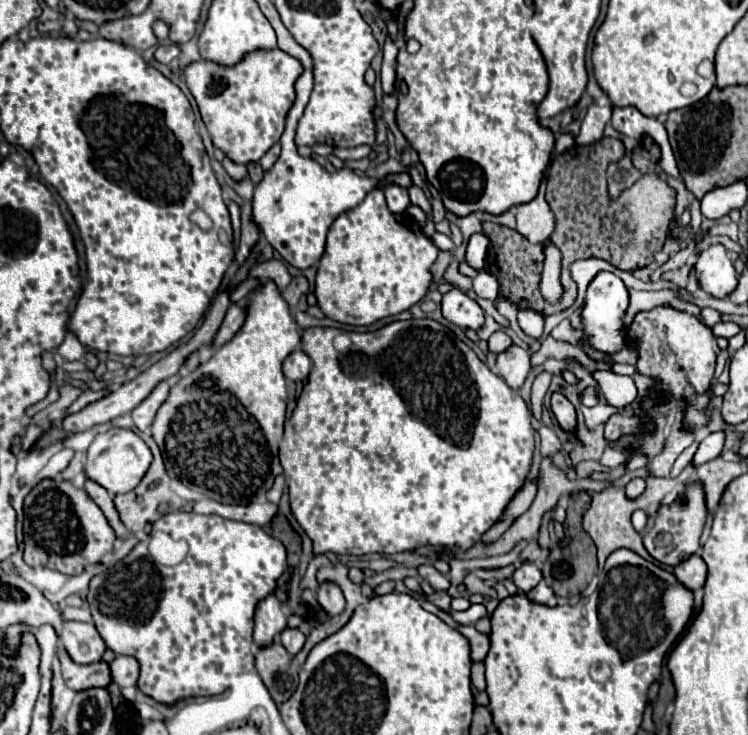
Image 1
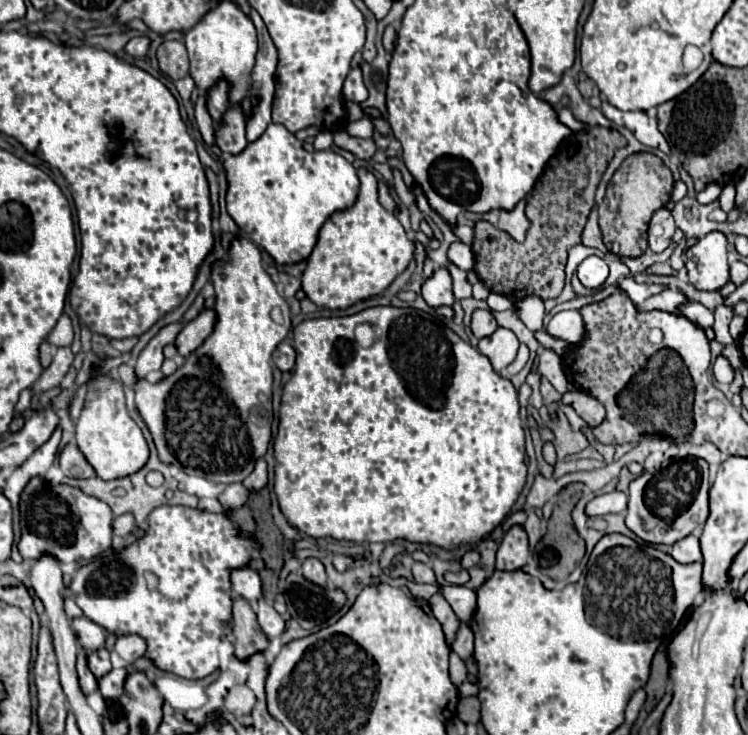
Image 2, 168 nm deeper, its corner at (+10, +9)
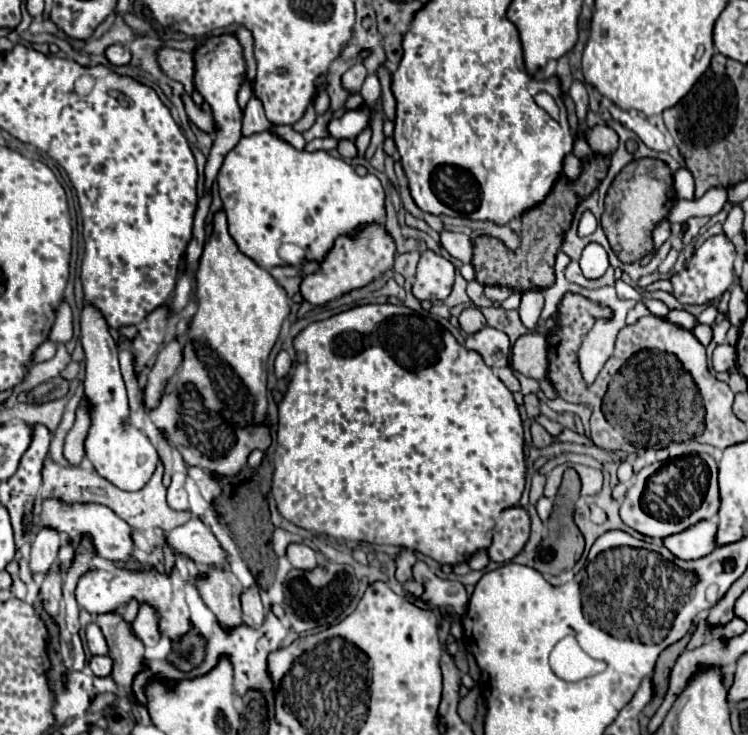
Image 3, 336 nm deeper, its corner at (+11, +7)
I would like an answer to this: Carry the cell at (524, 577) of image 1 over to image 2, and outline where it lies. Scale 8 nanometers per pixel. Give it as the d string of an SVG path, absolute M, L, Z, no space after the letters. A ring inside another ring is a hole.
M514 526L504 534L502 544L498 546L496 568L498 570L508 570L508 572L520 570L526 564L528 556L530 556L530 550L528 550L526 532L524 532L524 528Z

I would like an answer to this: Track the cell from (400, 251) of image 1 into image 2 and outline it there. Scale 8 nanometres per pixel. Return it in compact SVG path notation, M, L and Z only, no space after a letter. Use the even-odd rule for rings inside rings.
M360 168L358 178L360 178L360 192L358 192L356 204L342 212L334 212L324 222L324 226L318 232L318 242L308 258L308 266L302 274L302 290L306 292L306 296L316 306L330 308L330 310L346 310L354 306L356 302L380 296L396 280L396 276L402 274L408 268L408 264L414 260L414 240L408 238L398 218L392 212L384 210L378 202L376 176L368 172L366 168Z

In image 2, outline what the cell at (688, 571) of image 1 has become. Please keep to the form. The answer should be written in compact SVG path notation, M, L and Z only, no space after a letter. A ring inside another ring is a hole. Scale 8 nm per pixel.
M690 534L682 540L678 540L676 544L670 546L668 554L680 562L680 564L692 564L692 562L702 562L702 552L700 552L700 544L698 544L698 536Z

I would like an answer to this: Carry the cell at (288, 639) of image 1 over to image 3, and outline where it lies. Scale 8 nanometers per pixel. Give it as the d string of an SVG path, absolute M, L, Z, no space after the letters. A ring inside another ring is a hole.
M253 586L253 588L247 588L241 592L241 610L243 610L243 622L247 626L257 628L265 620L259 588Z

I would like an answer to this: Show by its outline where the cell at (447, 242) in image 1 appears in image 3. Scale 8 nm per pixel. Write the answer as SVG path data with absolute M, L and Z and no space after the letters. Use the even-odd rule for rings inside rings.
M425 250L421 252L417 276L413 282L413 296L417 300L445 300L453 286L453 264L443 256Z

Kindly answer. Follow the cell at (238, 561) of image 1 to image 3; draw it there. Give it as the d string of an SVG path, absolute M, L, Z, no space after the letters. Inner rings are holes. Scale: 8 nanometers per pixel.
M191 560L187 564L187 568L189 568L187 580L181 578L177 570L173 570L171 576L159 574L159 572L141 574L141 572L125 572L125 570L93 570L93 572L87 572L85 576L81 576L81 580L75 588L75 598L77 598L79 608L87 610L93 616L103 614L103 612L113 612L115 608L125 606L129 602L129 598L137 598L139 602L149 602L159 614L161 632L171 640L179 640L179 636L183 636L191 628L189 608L185 602L185 582L193 582L199 574L203 574Z

